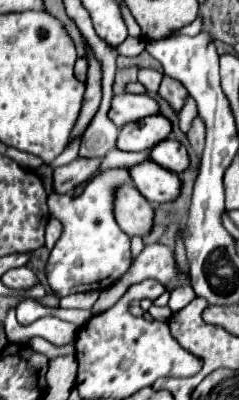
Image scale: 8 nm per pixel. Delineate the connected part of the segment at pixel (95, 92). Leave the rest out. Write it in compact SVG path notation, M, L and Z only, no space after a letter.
M87 48L85 56L87 56L89 70L87 70L87 82L85 82L83 108L77 118L77 128L73 128L73 136L77 136L77 132L83 134L83 130L91 124L101 104L101 62L95 58L95 52L91 48Z

